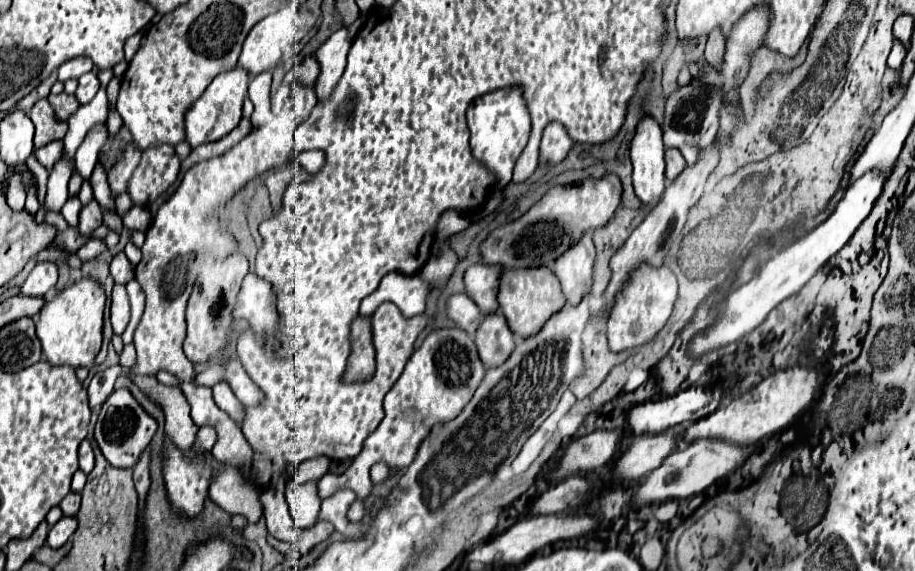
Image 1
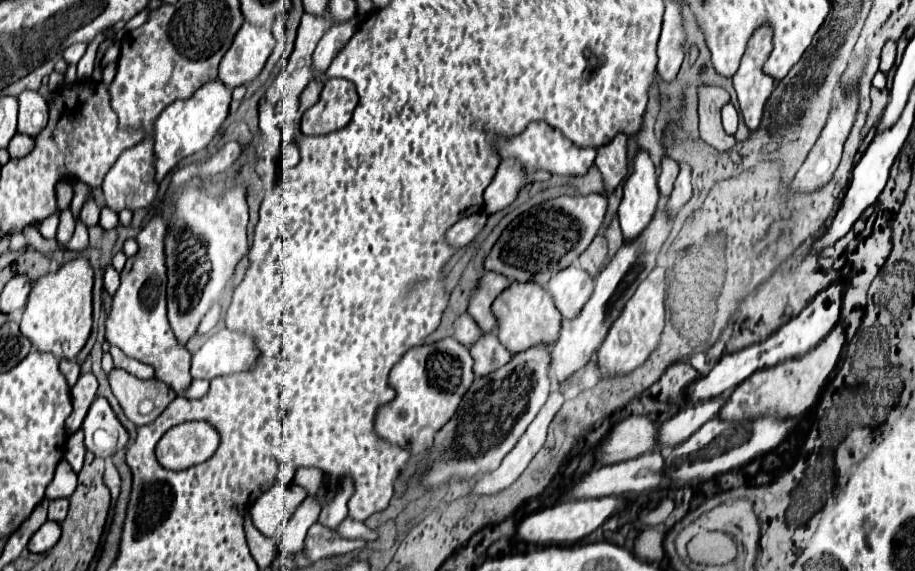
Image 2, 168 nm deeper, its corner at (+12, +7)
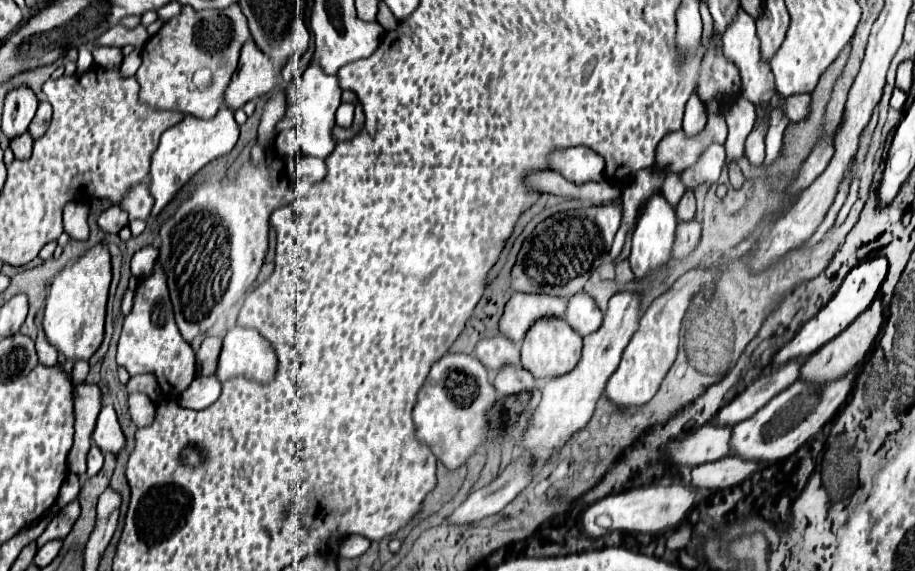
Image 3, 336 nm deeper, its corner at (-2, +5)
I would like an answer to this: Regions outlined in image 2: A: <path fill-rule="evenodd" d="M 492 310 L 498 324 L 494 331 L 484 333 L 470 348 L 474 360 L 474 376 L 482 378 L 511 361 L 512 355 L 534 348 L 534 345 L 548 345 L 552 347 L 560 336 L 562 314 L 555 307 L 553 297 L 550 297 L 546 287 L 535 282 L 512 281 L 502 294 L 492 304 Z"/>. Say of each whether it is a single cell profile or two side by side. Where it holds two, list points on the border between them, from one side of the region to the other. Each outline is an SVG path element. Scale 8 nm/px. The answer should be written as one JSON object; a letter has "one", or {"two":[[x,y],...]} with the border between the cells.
{"A":{"two":[[495,330],[498,341],[512,354]]}}

